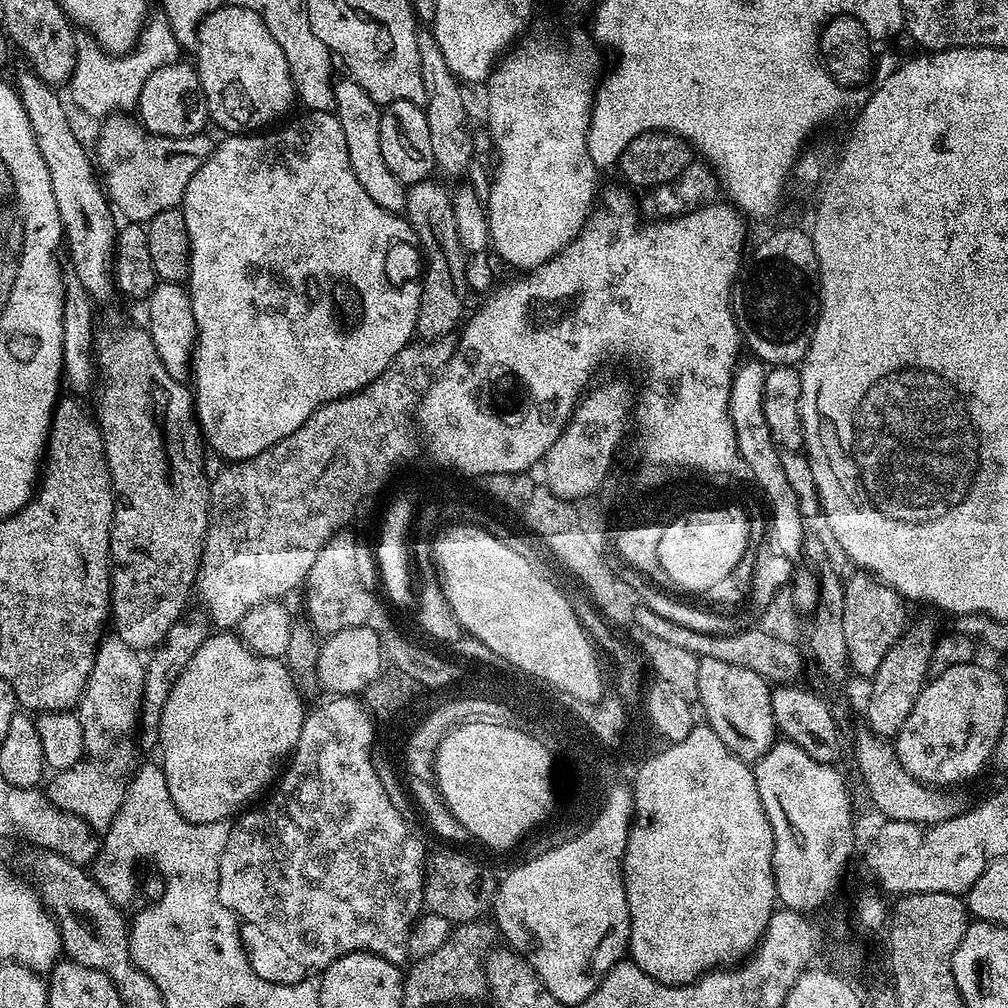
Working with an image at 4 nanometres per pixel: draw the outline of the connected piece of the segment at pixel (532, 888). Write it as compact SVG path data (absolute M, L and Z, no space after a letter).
M624 792L621 795L615 795L610 799L608 808L603 814L598 814L596 826L585 833L576 844L568 845L567 848L561 848L558 852L552 852L551 855L545 856L544 859L536 861L527 867L515 865L512 873L505 878L501 884L495 889L496 894L496 920L495 927L498 929L499 935L504 936L509 945L519 955L523 956L531 968L538 974L540 981L546 986L546 990L550 990L550 994L554 994L554 998L558 998L558 1002L562 1002L565 1006L578 1006L586 998L590 998L590 994L594 994L594 990L602 982L602 978L613 966L621 960L628 952L628 939L630 938L630 906L628 905L628 895L620 886L620 876L623 874L623 867L620 865L620 852L625 850L628 844L628 829L632 827L632 818L634 815L634 805L628 800L634 792Z

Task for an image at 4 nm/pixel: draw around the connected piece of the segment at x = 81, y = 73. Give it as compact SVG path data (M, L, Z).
M156 12L147 19L145 28L140 32L139 38L136 40L136 46L126 53L108 53L96 40L87 34L77 37L76 41L76 60L75 68L68 79L68 87L70 86L70 94L76 108L85 113L89 117L104 118L115 112L128 110L139 103L141 88L146 78L150 78L156 70L160 70L162 66L177 63L179 61L181 41L177 33L172 31L172 26L168 22L167 17L162 12Z

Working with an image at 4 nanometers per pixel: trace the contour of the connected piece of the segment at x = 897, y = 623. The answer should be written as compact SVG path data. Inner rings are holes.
M864 570L853 571L852 577L847 577L844 585L844 601L842 602L842 634L846 634L846 650L848 662L853 673L856 672L865 678L875 676L876 671L882 666L882 658L890 651L906 631L909 623L906 601L899 596L890 586L880 583L875 576Z

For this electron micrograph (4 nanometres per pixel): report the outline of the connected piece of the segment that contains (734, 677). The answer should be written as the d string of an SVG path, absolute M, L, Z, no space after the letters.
M706 658L699 663L695 695L706 710L707 727L712 728L741 760L759 760L778 740L772 688L768 681L754 674L754 670L746 670L746 666L730 666L730 662L721 662L718 658Z

